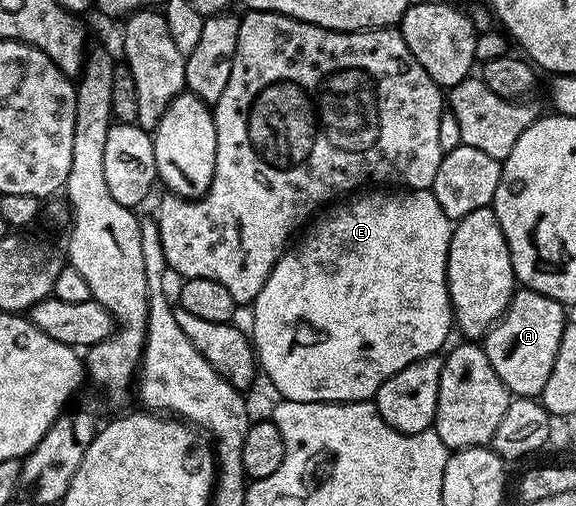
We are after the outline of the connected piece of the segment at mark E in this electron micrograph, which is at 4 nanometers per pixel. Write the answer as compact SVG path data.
M374 189L369 193L355 194L342 202L334 205L339 205L339 207L331 206L325 212L327 215L298 244L295 242L280 256L268 281L264 281L264 289L260 289L260 293L254 298L252 304L252 310L254 310L252 342L258 366L261 374L270 378L271 385L279 391L282 399L312 401L313 403L361 403L373 400L380 385L384 385L388 377L400 373L404 365L412 365L412 361L420 357L439 354L447 346L446 338L449 337L450 331L452 332L450 294L446 284L446 262L452 223L443 216L433 190Z

